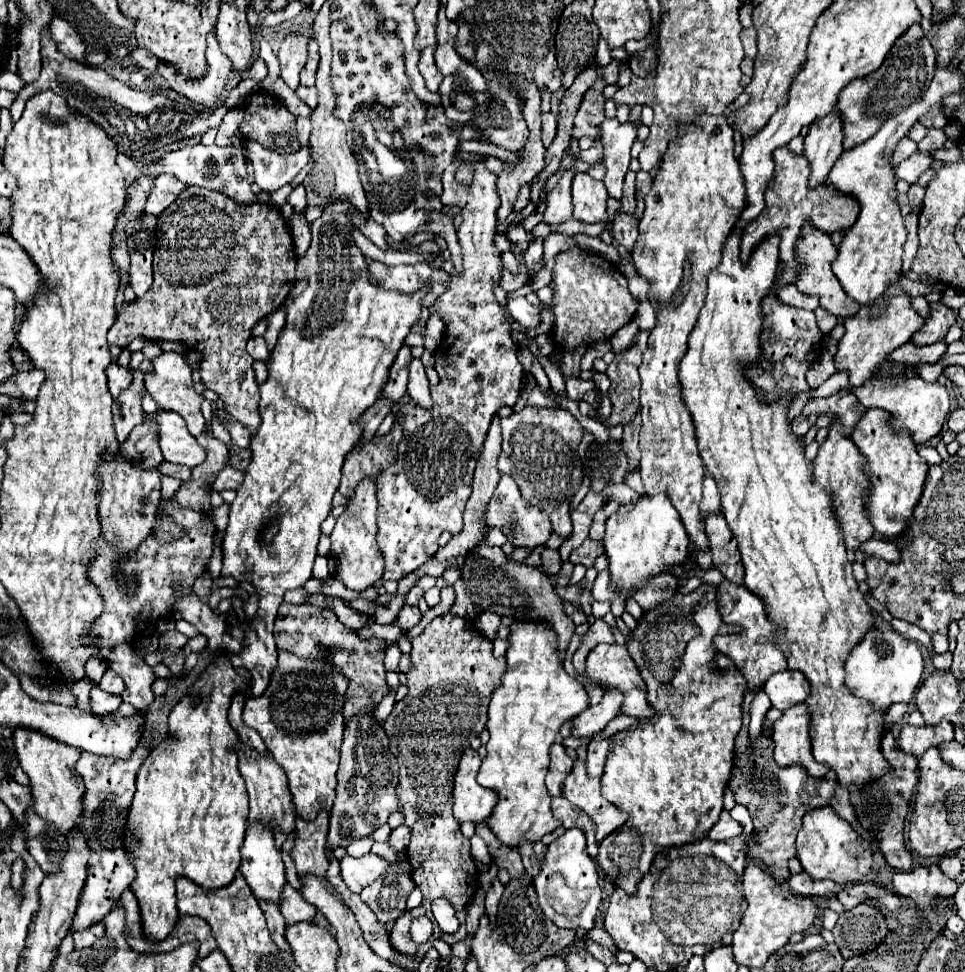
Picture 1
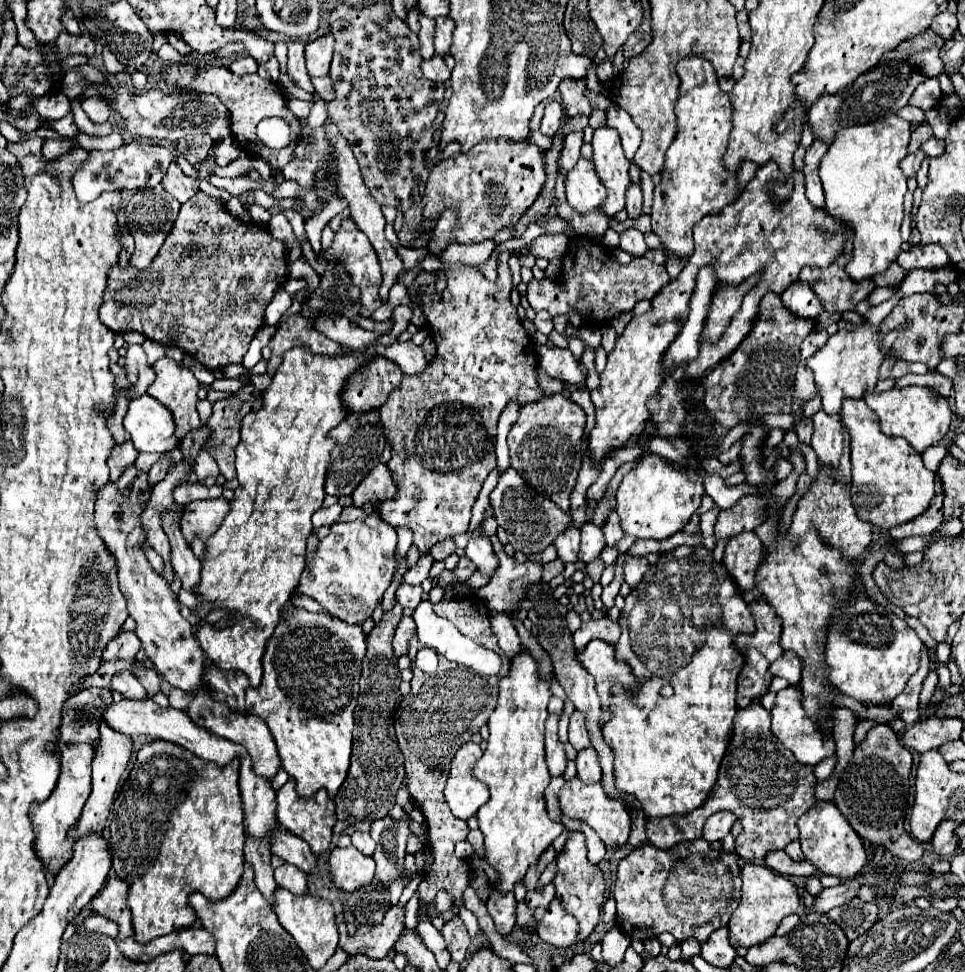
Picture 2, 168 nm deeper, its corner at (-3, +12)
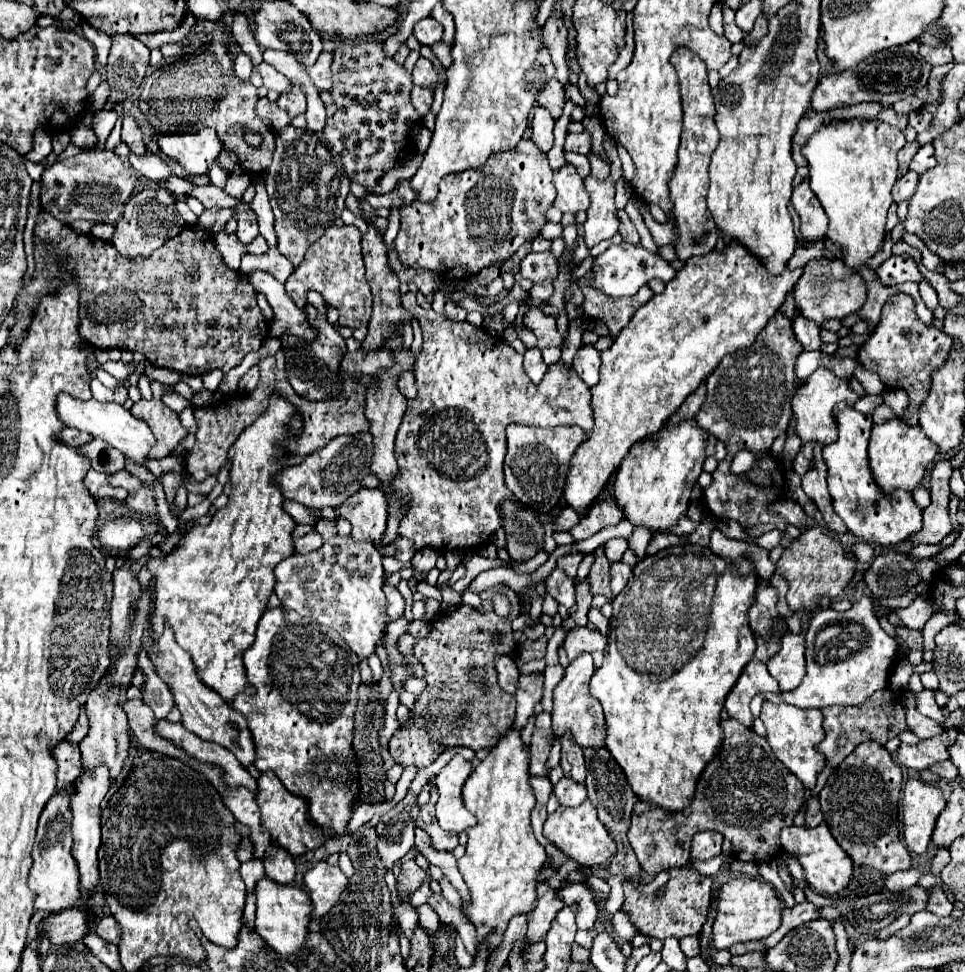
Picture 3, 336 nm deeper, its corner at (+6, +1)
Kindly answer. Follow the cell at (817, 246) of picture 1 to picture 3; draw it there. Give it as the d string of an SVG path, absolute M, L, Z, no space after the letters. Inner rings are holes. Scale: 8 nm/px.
M824 258L810 260L804 268L802 278L798 280L798 284L792 290L796 308L802 312L802 316L814 320L816 324L824 324L830 318L844 318L852 312L858 312L866 300L866 294L860 294L862 278L858 278L858 284L850 278L854 278L854 276L848 274L844 264L838 260L824 260Z

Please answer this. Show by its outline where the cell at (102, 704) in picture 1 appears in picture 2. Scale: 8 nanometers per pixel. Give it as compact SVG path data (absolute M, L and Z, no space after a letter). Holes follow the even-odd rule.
M89 687L67 699L63 721L59 727L61 741L67 745L87 743L95 747L99 741L99 711L113 703L109 687Z

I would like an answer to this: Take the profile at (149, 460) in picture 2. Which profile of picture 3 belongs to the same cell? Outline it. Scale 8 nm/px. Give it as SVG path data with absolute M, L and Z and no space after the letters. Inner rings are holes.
M120 470L118 474L114 474L114 476L112 476L112 484L114 484L114 486L122 486L122 488L126 488L128 492L134 492L134 490L138 490L138 486L142 486L140 478L134 476L134 474L130 474L128 470Z

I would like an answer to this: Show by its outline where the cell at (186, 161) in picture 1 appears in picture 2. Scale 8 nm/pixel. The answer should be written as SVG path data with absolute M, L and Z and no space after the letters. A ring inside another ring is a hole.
M129 141L115 151L89 151L89 157L79 165L71 183L77 199L81 203L89 203L107 191L137 191L145 187L155 187L155 183L161 183L171 161L173 151L167 147Z

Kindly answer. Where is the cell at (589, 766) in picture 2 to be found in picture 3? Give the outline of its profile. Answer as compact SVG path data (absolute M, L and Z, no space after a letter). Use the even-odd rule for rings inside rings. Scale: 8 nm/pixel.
M566 776L554 786L554 794L558 796L560 804L564 804L564 806L578 806L588 796L584 784L578 784L578 782L574 782L572 778L566 778Z

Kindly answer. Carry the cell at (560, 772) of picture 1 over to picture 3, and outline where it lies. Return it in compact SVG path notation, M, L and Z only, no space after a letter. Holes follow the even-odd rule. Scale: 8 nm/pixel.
M548 712L536 716L536 728L530 740L530 774L532 776L548 776L546 758L552 748L552 718Z

